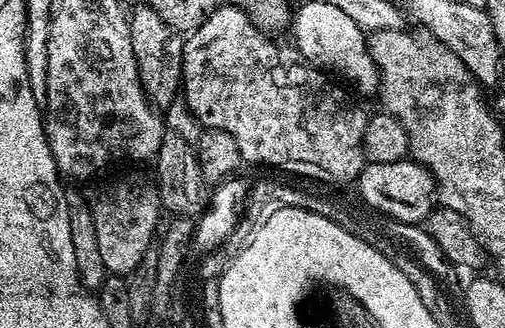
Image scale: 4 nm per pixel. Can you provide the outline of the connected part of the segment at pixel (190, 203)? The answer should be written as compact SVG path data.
M185 99L175 100L173 106L165 109L162 116L162 141L158 147L156 165L158 164L158 199L161 207L166 208L175 217L188 216L198 218L204 211L202 204L202 191L204 185L200 174L200 162L198 161L198 139L203 129L198 119L192 114L192 110L186 104Z

